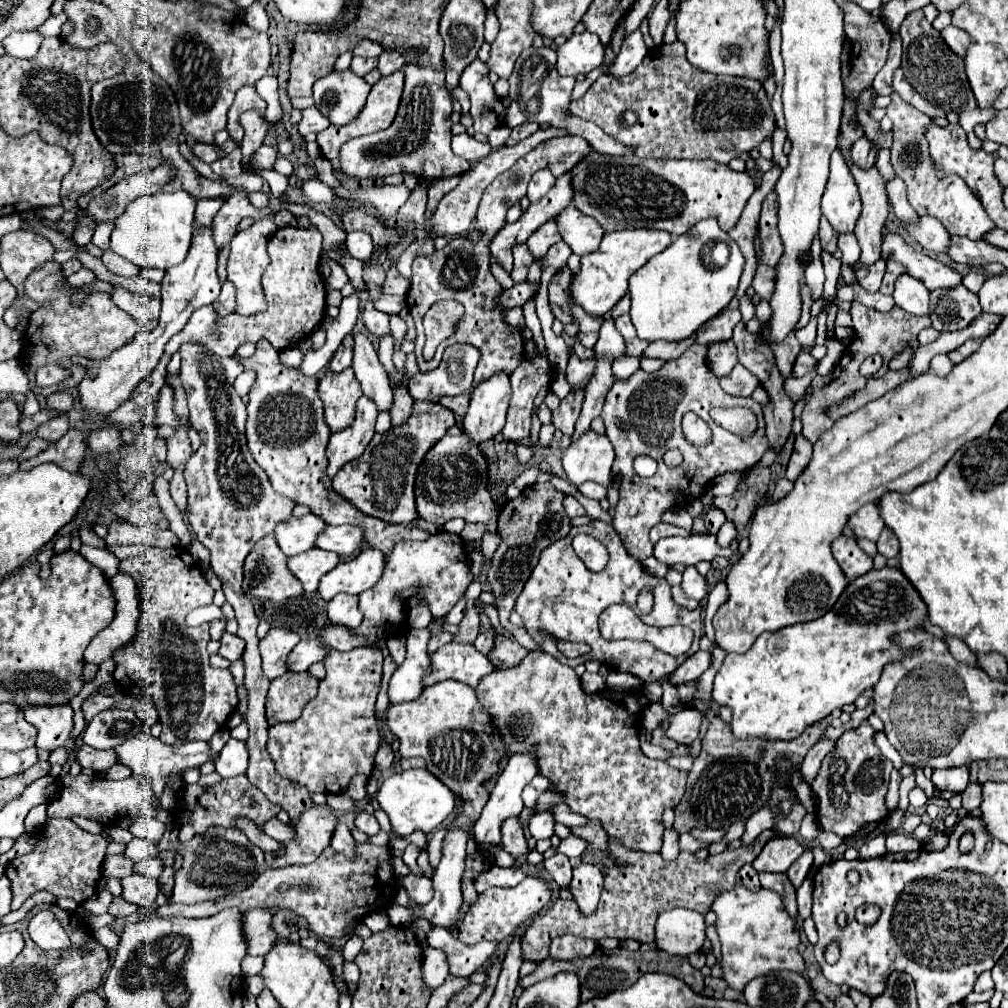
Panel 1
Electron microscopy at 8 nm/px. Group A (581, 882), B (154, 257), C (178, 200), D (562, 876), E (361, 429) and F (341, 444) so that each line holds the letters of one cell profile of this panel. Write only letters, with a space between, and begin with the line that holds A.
A
B C
D
E F

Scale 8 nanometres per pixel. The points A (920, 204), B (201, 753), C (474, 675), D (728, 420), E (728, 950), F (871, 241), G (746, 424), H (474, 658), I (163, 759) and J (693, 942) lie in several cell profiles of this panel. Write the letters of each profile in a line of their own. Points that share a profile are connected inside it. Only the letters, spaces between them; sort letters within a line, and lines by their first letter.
A
B I
C H
D G
E
F
J

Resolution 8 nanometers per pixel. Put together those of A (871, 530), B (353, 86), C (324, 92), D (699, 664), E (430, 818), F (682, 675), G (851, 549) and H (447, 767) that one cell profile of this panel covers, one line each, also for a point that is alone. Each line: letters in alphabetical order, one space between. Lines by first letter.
A
B C
D F
E
G
H

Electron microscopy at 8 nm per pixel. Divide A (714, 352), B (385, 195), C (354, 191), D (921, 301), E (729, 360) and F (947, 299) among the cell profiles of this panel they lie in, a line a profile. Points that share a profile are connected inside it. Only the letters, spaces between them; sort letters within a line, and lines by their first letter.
A E
B C
D
F

